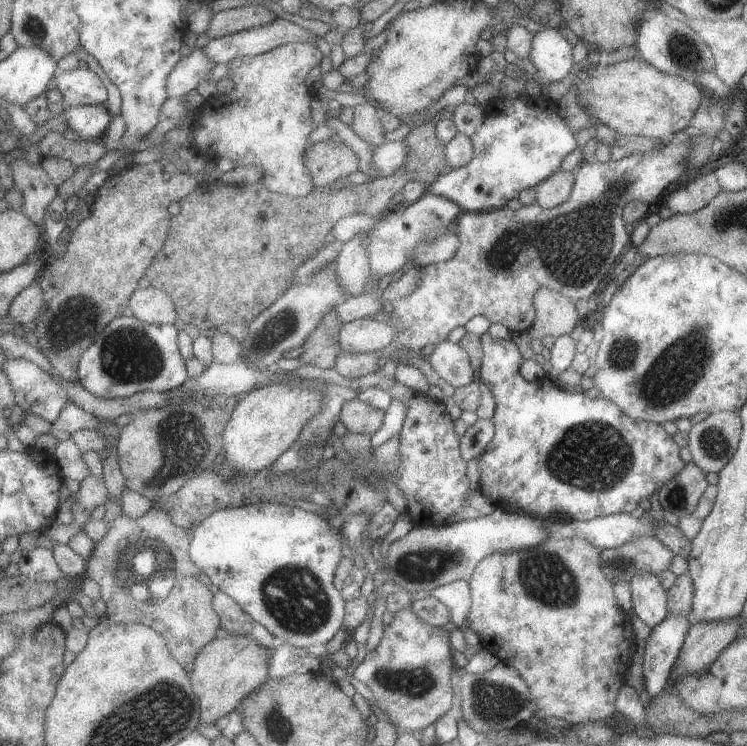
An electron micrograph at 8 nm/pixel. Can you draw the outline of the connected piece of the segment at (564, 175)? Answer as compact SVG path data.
M566 170L554 172L548 179L535 186L536 203L545 209L551 209L565 203L573 192L575 182L575 172Z

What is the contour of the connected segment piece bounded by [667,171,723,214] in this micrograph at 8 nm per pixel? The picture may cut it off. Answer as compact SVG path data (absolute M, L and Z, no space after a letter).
M713 171L669 194L667 206L674 214L690 214L704 208L722 190Z

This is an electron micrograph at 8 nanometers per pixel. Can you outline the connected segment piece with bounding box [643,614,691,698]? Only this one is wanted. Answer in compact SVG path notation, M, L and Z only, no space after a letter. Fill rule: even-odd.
M667 614L646 639L643 678L648 694L656 698L665 688L691 627L687 616Z

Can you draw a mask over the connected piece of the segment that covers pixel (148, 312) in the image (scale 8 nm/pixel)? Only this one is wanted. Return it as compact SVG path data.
M154 286L147 289L140 287L133 298L130 314L135 314L143 321L159 325L173 325L178 318L180 319L177 301L164 289Z

